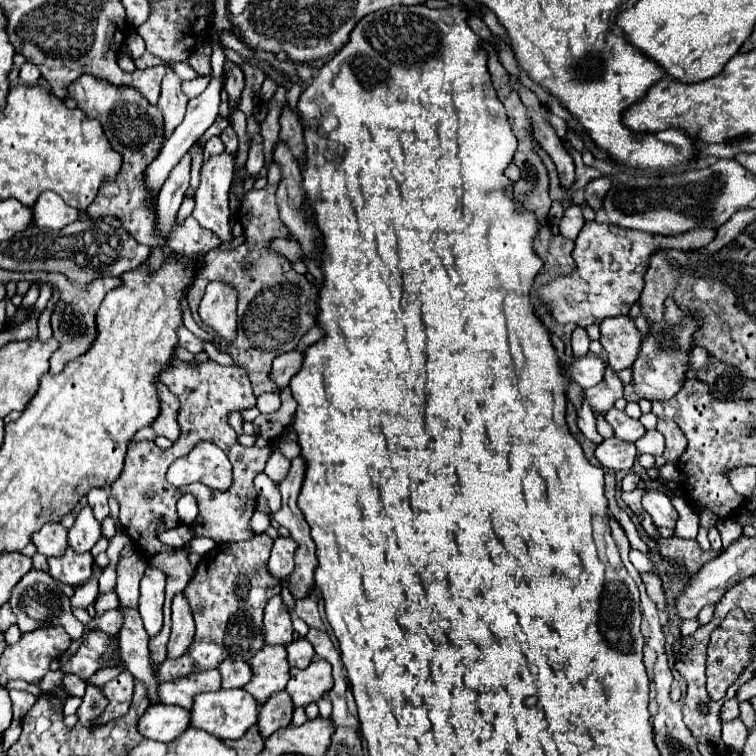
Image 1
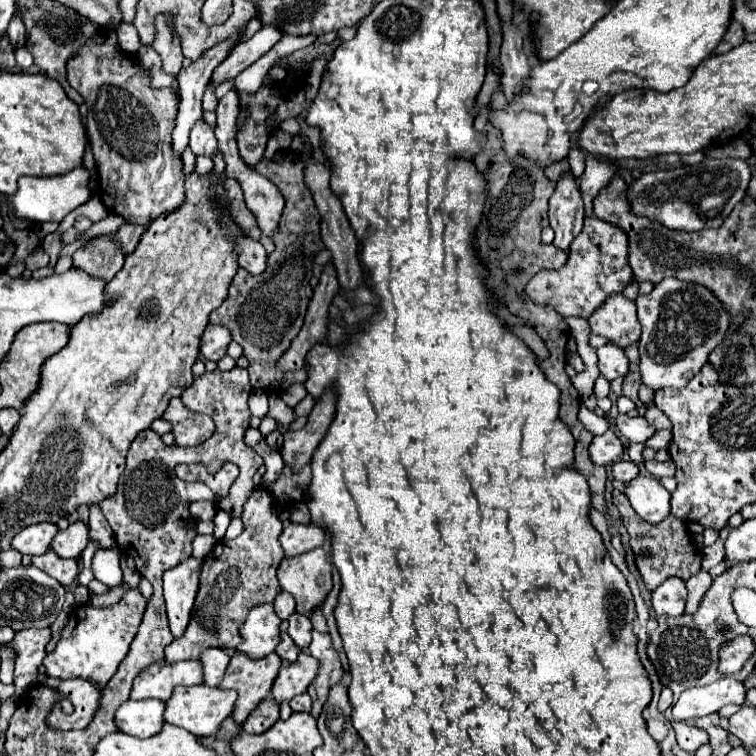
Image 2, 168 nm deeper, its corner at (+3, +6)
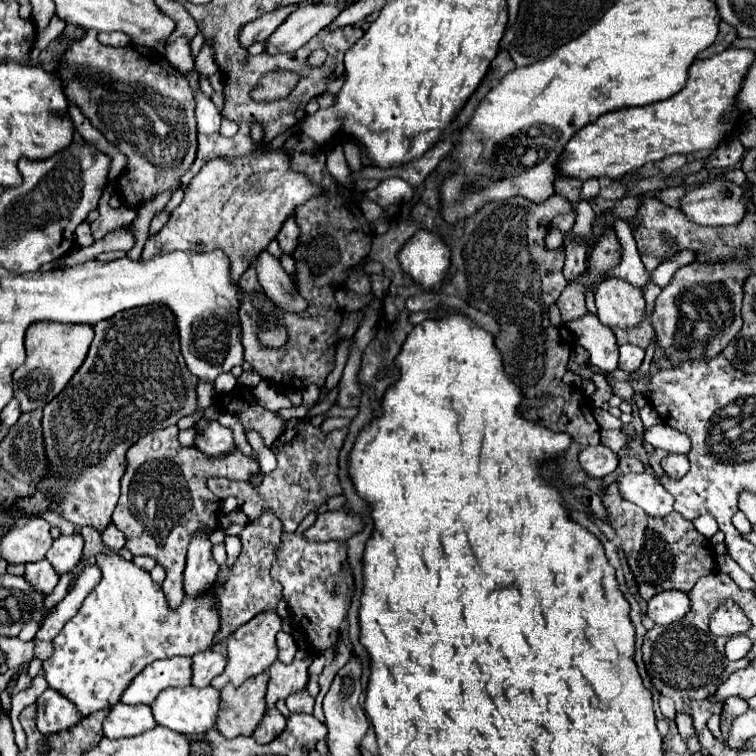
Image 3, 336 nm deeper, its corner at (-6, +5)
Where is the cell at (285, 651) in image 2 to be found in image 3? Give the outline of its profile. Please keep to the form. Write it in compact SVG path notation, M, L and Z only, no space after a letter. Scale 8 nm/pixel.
M279 632L277 634L277 648L279 648L279 660L281 662L291 662L295 658L295 652L297 652L297 646L291 638L291 634L287 632Z

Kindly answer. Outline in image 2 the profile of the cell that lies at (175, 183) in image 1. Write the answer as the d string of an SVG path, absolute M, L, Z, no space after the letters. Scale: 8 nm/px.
M230 37L212 49L206 49L198 61L194 61L188 69L182 69L178 73L178 83L180 83L180 107L176 115L176 127L172 133L172 151L174 155L182 155L184 149L188 147L188 137L190 137L190 127L204 115L202 111L202 95L204 89L210 81L210 75L214 67L218 67L228 51L234 47L236 37Z

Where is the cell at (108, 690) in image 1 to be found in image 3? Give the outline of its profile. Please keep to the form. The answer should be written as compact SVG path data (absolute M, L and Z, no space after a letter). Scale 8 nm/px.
M47 688L37 700L37 728L41 734L55 734L75 726L81 716L75 706L65 700L57 690Z

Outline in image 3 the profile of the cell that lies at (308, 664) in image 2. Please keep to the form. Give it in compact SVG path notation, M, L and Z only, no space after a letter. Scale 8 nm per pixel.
M297 650L295 660L291 664L283 664L279 660L275 660L275 664L271 664L269 672L269 684L267 684L267 708L273 708L273 704L277 700L287 698L293 692L299 692L305 688L307 684L307 666L311 664L313 656L305 650Z

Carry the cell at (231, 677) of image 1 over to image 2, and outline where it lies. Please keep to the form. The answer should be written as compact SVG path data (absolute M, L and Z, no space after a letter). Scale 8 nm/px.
M206 649L200 655L200 661L204 665L204 683L214 687L222 681L222 675L226 675L226 667L230 663L230 655L224 649Z

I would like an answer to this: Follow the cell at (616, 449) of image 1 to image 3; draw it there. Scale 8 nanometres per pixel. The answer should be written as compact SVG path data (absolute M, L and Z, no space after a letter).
M603 444L599 446L589 446L579 454L579 464L583 468L583 472L587 472L589 478L593 480L601 480L607 474L617 470L619 458L615 452L611 452L609 448L605 448Z

